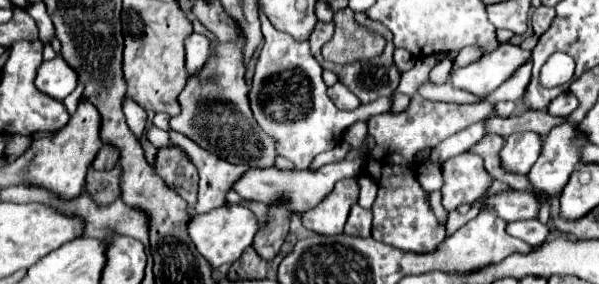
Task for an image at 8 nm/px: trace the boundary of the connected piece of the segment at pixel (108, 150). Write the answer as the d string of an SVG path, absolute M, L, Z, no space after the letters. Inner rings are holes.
M103 146L101 150L99 150L99 154L95 156L95 160L93 160L93 168L95 170L111 170L111 168L115 168L115 164L117 164L117 150L115 148L111 148L111 146Z

